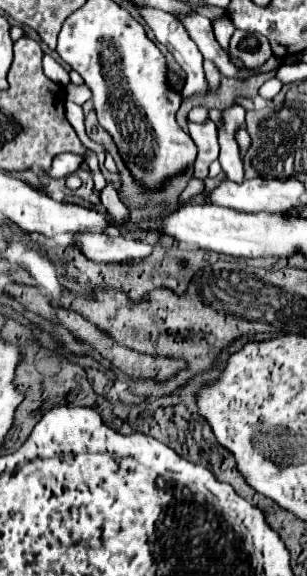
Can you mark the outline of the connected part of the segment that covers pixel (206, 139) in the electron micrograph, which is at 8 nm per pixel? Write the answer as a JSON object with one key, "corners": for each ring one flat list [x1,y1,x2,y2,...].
{"corners":[[211,120,203,124,189,122,189,134,197,146,197,160,195,160,195,172,193,176,203,180,207,178,207,168,213,160,219,156,219,142,217,142,217,128]]}

